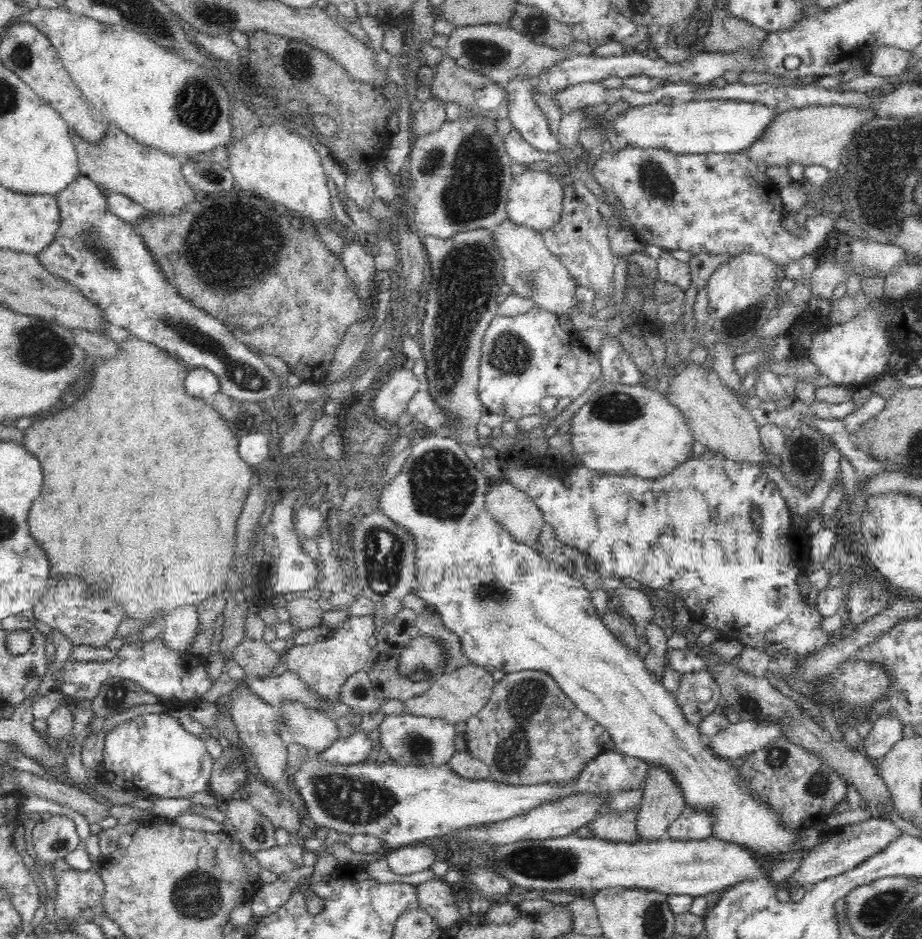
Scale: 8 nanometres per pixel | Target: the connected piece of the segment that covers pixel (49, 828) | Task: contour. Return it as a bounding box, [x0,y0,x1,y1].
[32,814,79,874]

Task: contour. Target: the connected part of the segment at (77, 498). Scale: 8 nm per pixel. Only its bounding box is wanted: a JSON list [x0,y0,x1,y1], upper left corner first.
[22,335,252,622]

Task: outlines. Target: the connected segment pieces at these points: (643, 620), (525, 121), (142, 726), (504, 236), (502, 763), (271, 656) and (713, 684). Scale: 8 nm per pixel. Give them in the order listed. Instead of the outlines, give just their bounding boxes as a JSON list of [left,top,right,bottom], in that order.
[[615,585,657,628],[501,78,558,150],[99,713,214,799],[491,219,622,340],[463,670,612,785],[233,639,282,678],[673,671,722,728]]

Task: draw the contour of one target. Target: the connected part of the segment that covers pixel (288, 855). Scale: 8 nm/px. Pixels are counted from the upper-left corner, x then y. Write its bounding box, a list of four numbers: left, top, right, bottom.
[254,842,304,876]

